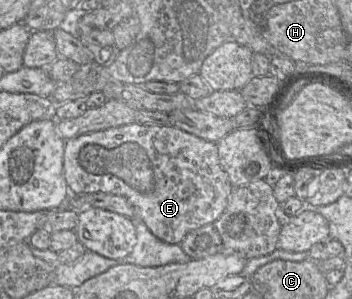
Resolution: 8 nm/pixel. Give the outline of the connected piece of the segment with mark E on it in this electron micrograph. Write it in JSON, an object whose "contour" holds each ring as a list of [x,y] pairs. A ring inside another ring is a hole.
{"contour":[[[134,122],[66,140],[63,168],[70,195],[102,192],[125,197],[150,232],[168,244],[180,244],[191,230],[217,220],[224,212],[233,189],[227,173],[220,165],[217,143],[172,125]]]}

